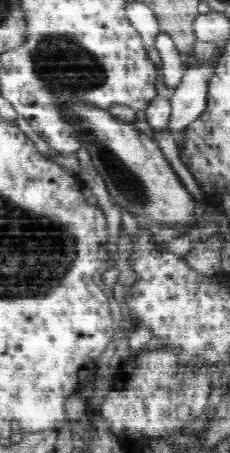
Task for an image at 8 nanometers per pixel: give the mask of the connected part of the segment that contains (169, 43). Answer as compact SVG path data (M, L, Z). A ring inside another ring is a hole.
M162 31L154 38L153 48L158 50L162 60L162 76L164 76L162 84L172 91L184 76L186 66L183 55L178 52L171 36Z

